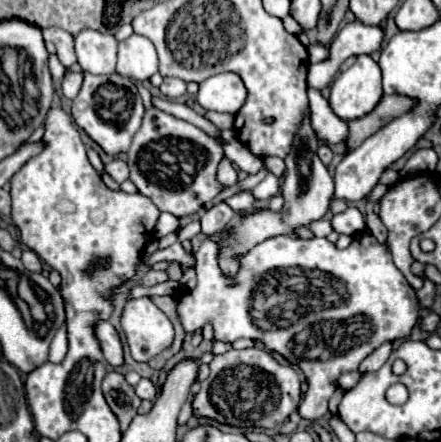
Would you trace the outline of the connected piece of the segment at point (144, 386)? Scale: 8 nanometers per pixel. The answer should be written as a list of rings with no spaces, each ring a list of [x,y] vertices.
[[[141,379],[135,387],[135,393],[137,393],[137,397],[149,399],[149,401],[155,401],[155,397],[157,397],[157,389],[149,379]]]

